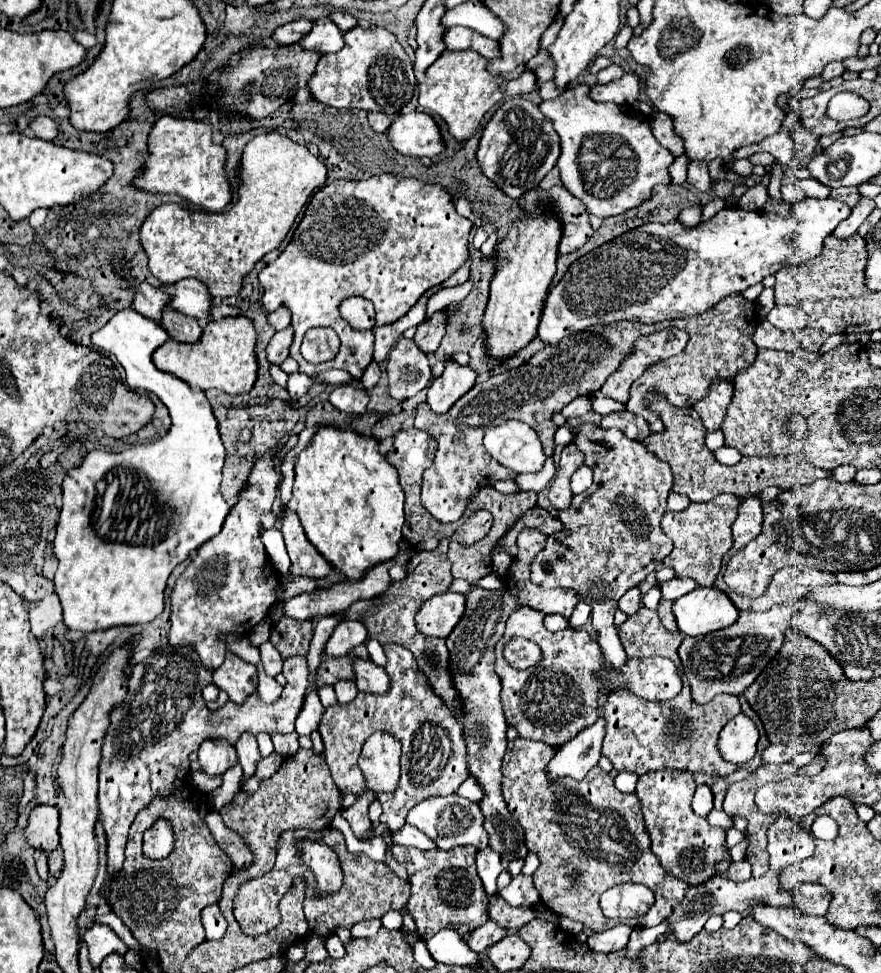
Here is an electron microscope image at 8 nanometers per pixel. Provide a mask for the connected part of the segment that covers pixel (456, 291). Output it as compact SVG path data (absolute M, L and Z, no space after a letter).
M468 280L468 282L464 282L462 286L438 290L438 292L428 300L428 304L426 304L426 320L432 318L432 314L436 314L438 310L448 308L452 302L460 302L462 298L466 298L468 292L470 292L470 288L472 288L472 282Z

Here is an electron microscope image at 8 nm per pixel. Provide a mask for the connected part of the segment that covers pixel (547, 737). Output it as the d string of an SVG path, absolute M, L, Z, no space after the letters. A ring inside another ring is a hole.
M530 606L516 608L508 622L502 640L496 644L496 672L502 682L502 708L506 722L518 730L522 738L540 740L550 746L562 746L572 740L582 728L588 728L596 720L596 672L602 666L596 640L586 630L564 628L550 632L544 626L544 612ZM512 638L528 638L542 650L542 660L526 670L512 668L502 654L502 648Z

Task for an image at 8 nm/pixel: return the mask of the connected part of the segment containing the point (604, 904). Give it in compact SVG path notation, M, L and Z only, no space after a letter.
M626 882L606 890L600 898L600 908L606 918L636 918L650 910L654 892L644 884Z

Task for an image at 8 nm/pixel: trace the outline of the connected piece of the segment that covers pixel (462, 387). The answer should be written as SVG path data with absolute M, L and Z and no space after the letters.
M454 358L444 360L444 372L428 388L428 406L436 414L448 412L476 384L476 372L470 366L460 366Z

